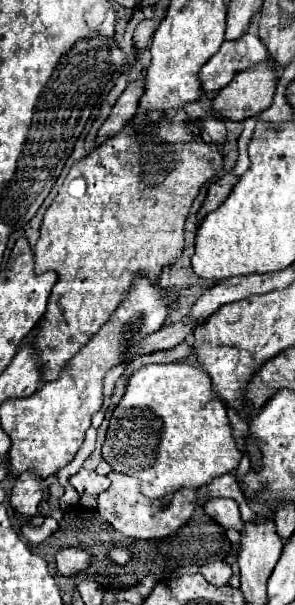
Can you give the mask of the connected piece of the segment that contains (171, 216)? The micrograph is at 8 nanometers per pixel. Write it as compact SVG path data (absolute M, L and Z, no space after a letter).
M179 108L173 116L163 116L159 122L153 122L147 114L135 114L121 132L109 136L101 146L71 166L55 196L55 204L51 202L43 216L41 236L35 244L37 272L41 274L53 270L59 274L49 296L47 312L35 330L43 380L59 376L63 364L67 364L67 360L71 360L79 348L95 336L111 312L115 312L131 286L131 274L141 270L147 278L157 282L161 270L181 256L183 224L189 208L201 186L217 176L221 168L223 154L219 146L201 140L199 128L189 122L183 108Z

